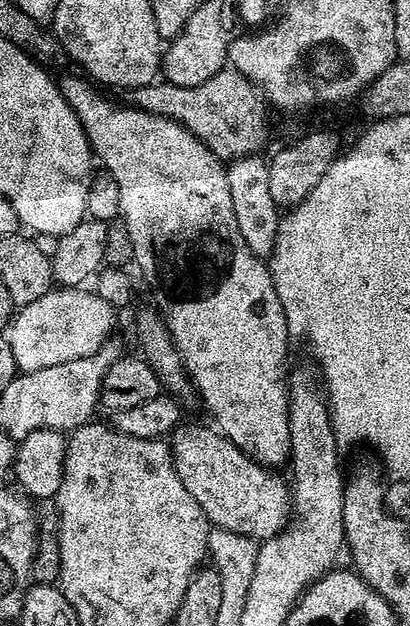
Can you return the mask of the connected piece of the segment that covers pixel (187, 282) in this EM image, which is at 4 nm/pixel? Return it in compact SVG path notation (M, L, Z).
M83 76L80 77L59 78L60 94L68 100L70 107L78 115L99 164L101 161L104 164L101 166L112 175L114 182L118 183L119 198L121 199L119 216L122 220L124 219L124 225L128 228L128 241L132 244L132 257L136 260L137 267L144 272L145 279L156 288L156 293L160 296L158 309L164 318L165 327L170 331L172 342L176 344L176 350L180 353L184 372L188 374L198 397L200 393L209 415L216 420L214 425L219 432L229 437L246 456L251 457L259 465L287 466L290 461L292 444L290 443L290 419L288 418L288 379L286 368L284 369L284 364L288 361L288 344L290 344L286 315L282 311L278 291L274 291L272 272L261 258L252 254L250 247L246 247L246 239L242 239L242 235L238 231L238 219L234 219L234 202L230 200L230 183L225 162L214 156L185 125L180 125L168 117L160 117L157 113L147 113L146 110L137 109L128 103L115 105L110 98L103 97L99 93L101 90L95 84L89 83Z

